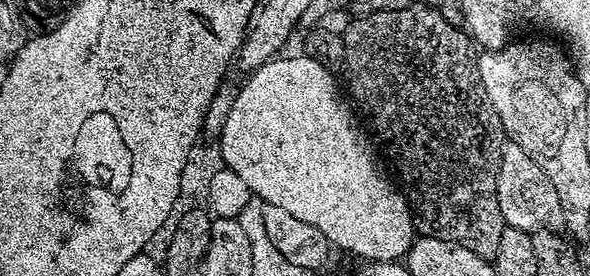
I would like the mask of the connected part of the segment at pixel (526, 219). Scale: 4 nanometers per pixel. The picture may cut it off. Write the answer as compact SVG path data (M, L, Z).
M511 142L505 143L500 159L500 169L496 175L496 193L498 194L498 206L502 210L502 218L509 228L517 228L523 232L539 232L552 230L562 220L560 203L558 202L558 190L554 190L554 182L546 178L546 170L522 150L522 146Z

